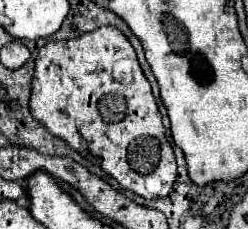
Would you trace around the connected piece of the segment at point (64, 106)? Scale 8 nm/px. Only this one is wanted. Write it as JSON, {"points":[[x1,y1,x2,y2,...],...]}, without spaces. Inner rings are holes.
{"points":[[100,26,80,38,42,46,36,58,30,110,48,132,60,136,81,154,92,154,98,166,118,180,122,188,142,198,162,198,170,192,176,180,176,158,166,140,162,114,152,96,150,82,138,64,132,44,118,28]]}

